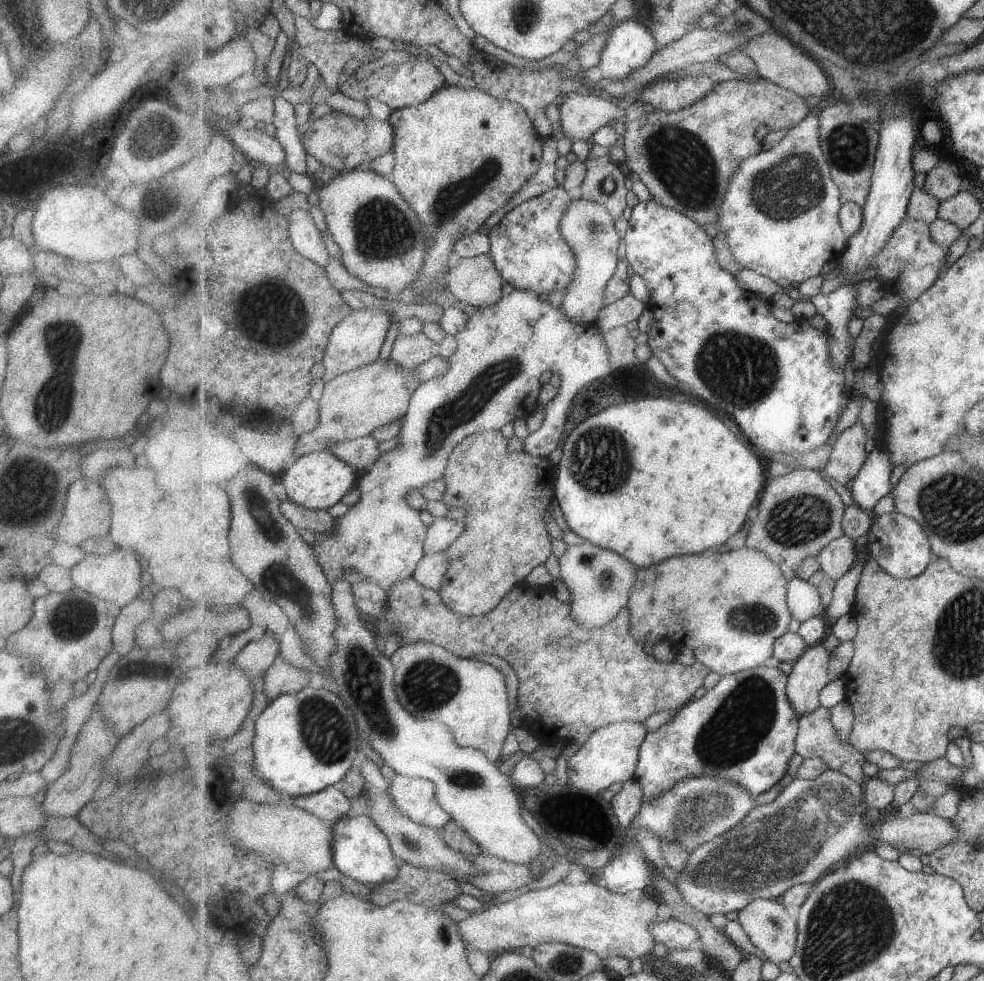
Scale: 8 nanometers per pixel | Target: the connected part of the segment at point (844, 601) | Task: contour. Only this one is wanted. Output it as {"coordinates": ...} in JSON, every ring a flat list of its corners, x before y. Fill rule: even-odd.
{"coordinates":[[865,552,865,558,863,558,863,556,860,554,857,554,855,558,857,558,857,560,855,560,853,568,851,568,851,570,849,570,845,576,841,576,839,580,836,580,837,584,835,584,835,590,833,590,833,600,831,600,831,604,826,606,825,609,825,620,826,625,828,626,831,626,841,615,851,612,853,606,855,605,855,593,860,576,862,574,865,560,867,558,867,553]]}

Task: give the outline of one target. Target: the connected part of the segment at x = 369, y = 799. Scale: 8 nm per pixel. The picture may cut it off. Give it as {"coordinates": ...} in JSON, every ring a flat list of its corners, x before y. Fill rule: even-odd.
{"coordinates":[[368,759,367,761,362,766,366,778,363,792,365,812,388,834,392,840,394,853,401,863,411,863,419,865,421,868,433,869,451,875,457,880,457,873,476,873,478,868,471,861,465,859,461,852,450,847,440,830,413,822,401,809,395,806,390,792,391,783,385,780,385,776,381,774,381,768,375,762,370,762]]}

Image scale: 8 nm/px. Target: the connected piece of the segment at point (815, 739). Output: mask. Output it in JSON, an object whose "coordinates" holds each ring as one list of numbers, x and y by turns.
{"coordinates":[[823,705,816,711,800,717,800,732,796,740,796,752,804,759,822,758,829,765,829,769,845,773,859,784,865,782,865,774,863,774,863,764,867,761,865,754,852,744,846,746,841,742,839,732,835,730,835,726,831,722,831,710]]}

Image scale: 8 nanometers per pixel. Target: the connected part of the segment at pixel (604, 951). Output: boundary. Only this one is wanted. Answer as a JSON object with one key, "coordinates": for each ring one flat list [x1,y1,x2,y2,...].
{"coordinates":[[595,875,586,883,580,883,578,885,568,884,567,882,561,881,543,889,529,890,505,903,499,902,493,906,490,906,488,910,482,912,481,914,477,914,476,916,459,921,458,927,460,928,462,937,467,944,467,948,483,951,484,953,489,954,489,956,492,952,503,953,505,951,513,951,515,948,525,948,525,946,535,948,543,943,567,943,571,946,596,952,602,959,609,958,609,956,623,956,628,960,633,960,633,958,640,959,643,958,643,956,647,956,647,954,649,954,649,952,651,953,653,950,653,946,655,946,656,940,654,934,650,930,650,926,654,922,663,919,660,916,660,905,661,904,657,902,657,900,653,900,653,898,649,898,649,896,644,896,642,894,621,894,613,892,611,889,605,888,603,885,601,885]]}

